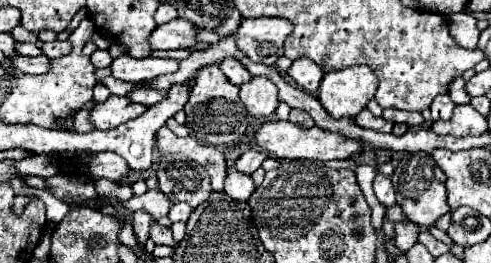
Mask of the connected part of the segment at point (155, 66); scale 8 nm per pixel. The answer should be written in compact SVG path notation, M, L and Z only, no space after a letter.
M124 54L120 58L114 58L110 68L112 68L114 78L138 84L144 80L152 80L162 74L174 72L178 68L178 62L168 60L168 58L132 58Z

